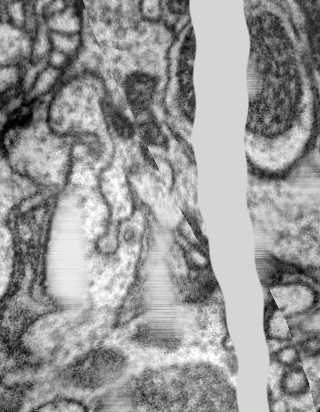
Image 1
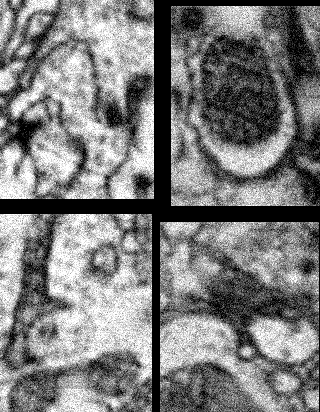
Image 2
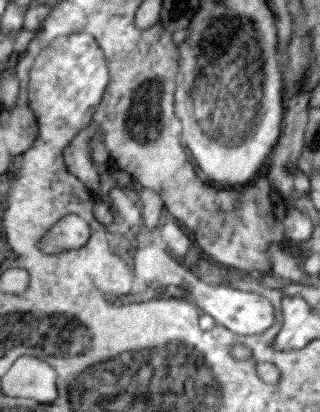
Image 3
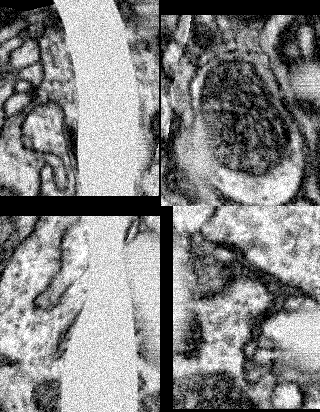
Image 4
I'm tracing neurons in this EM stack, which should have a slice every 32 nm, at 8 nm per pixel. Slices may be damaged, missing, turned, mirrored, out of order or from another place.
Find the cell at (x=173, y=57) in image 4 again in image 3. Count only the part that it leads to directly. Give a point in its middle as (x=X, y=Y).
(x=149, y=13)

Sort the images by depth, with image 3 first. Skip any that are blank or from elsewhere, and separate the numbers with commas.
3, 2, 1, 4

